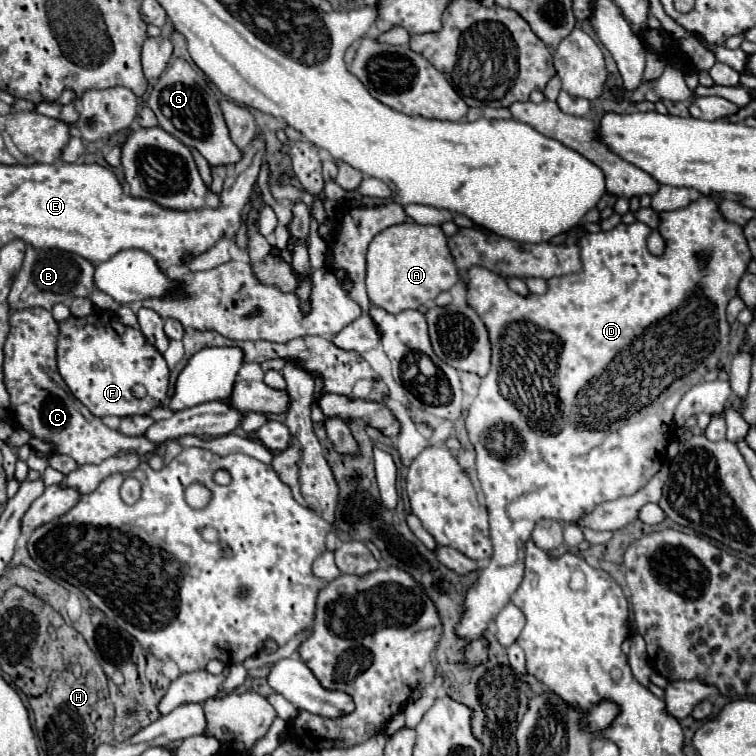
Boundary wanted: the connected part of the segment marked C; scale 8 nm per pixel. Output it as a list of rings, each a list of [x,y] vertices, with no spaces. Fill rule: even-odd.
[[[31,307],[21,311],[11,311],[9,335],[5,341],[5,361],[3,361],[3,381],[11,397],[11,419],[17,427],[25,429],[37,439],[49,441],[53,453],[69,455],[77,465],[101,463],[113,455],[137,453],[139,457],[157,451],[157,443],[147,441],[147,437],[125,437],[119,431],[109,429],[99,417],[93,417],[65,387],[57,373],[55,343],[59,335],[57,321],[51,311],[43,307]]]

